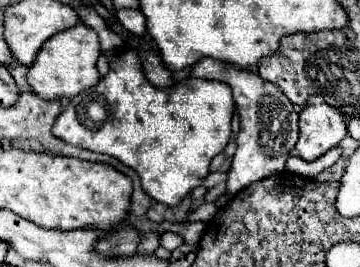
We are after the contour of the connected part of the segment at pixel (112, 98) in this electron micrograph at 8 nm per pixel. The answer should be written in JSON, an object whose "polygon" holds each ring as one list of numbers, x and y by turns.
{"polygon":[[131,48,119,50,109,64,107,76,99,80,97,86,77,94,67,108,59,114,53,124,53,136,61,138,79,148,87,148,93,152,109,154,123,162,125,166,133,168,139,178,143,190,155,200,165,206,179,204,193,188,201,186,209,174,209,162,217,156,231,138,231,118,233,118,233,96,231,88,223,82,201,80,201,78,187,78,181,84,175,84,167,92,151,86,141,72,139,56]]}

